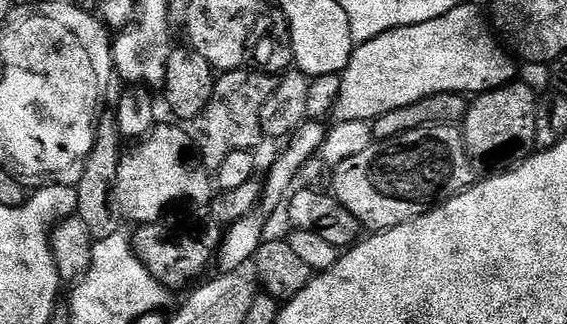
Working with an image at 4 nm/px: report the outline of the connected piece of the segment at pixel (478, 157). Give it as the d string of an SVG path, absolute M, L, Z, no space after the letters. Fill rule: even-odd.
M511 82L502 88L493 88L490 92L475 95L469 101L460 131L468 158L479 173L509 172L536 151L536 110L540 96L528 85L518 83Z

